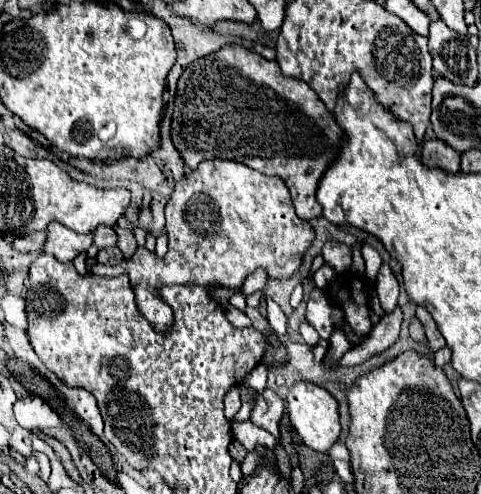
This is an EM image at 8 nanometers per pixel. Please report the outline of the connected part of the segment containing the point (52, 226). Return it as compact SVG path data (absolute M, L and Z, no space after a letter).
M49 223L45 253L57 257L61 263L71 263L79 253L85 253L93 244L93 234L81 235L61 227L61 223Z

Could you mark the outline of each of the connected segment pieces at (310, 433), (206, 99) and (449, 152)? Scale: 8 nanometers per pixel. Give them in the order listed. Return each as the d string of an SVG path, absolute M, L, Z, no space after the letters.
M297 381L289 393L287 393L287 415L299 437L307 447L319 453L327 453L327 449L339 439L341 425L339 425L339 411L337 411L337 401L329 391L323 387L309 383L309 381Z
M225 45L217 53L193 61L181 73L171 119L171 139L189 169L195 169L203 159L231 159L259 173L281 177L291 191L297 217L309 221L321 215L315 191L327 167L339 157L345 131L307 83L283 77L275 61L267 61L255 51L241 45Z
M433 139L433 141L423 143L421 161L427 167L437 167L437 169L443 169L445 173L457 173L461 155L457 155L457 151L449 145L445 145L443 141Z

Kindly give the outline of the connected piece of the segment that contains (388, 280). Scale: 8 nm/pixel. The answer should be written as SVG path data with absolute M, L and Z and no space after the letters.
M381 265L379 275L377 275L377 289L379 289L379 303L381 309L385 313L391 313L397 305L397 297L399 297L399 283L395 279L395 275L391 273L389 265Z

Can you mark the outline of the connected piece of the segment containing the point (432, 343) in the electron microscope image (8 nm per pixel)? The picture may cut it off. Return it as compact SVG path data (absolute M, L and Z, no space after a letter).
M417 307L417 317L419 317L419 321L421 321L423 327L425 327L425 337L427 337L429 349L435 353L435 351L439 351L441 347L445 347L445 339L443 339L443 335L437 331L437 325L435 325L433 317L429 315L429 311L427 311L425 307Z

